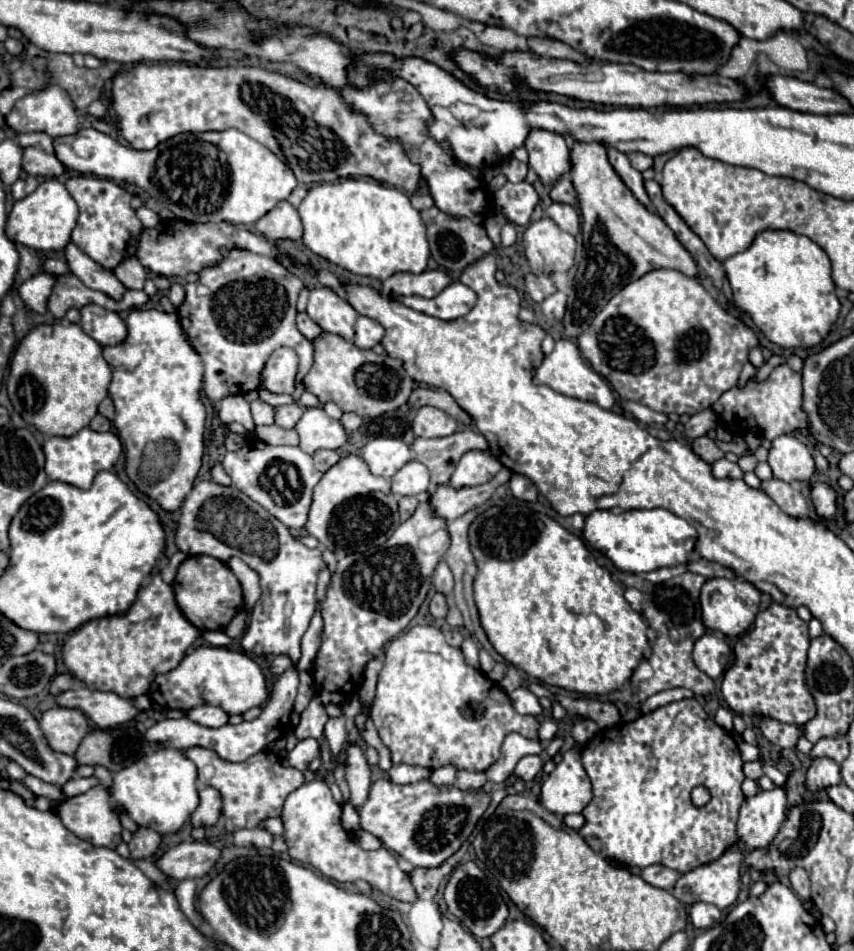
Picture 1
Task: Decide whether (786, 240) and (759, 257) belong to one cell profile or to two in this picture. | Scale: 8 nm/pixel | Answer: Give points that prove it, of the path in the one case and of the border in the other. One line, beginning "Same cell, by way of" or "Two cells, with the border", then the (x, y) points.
Same cell, by way of (776, 252)

